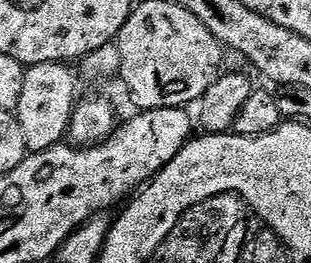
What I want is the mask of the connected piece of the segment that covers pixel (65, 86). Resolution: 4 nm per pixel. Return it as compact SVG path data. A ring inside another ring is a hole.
M61 61L27 66L17 116L21 123L21 131L25 131L28 153L45 151L60 144L68 136L71 116L77 104L75 81L77 82L76 70L70 64Z

